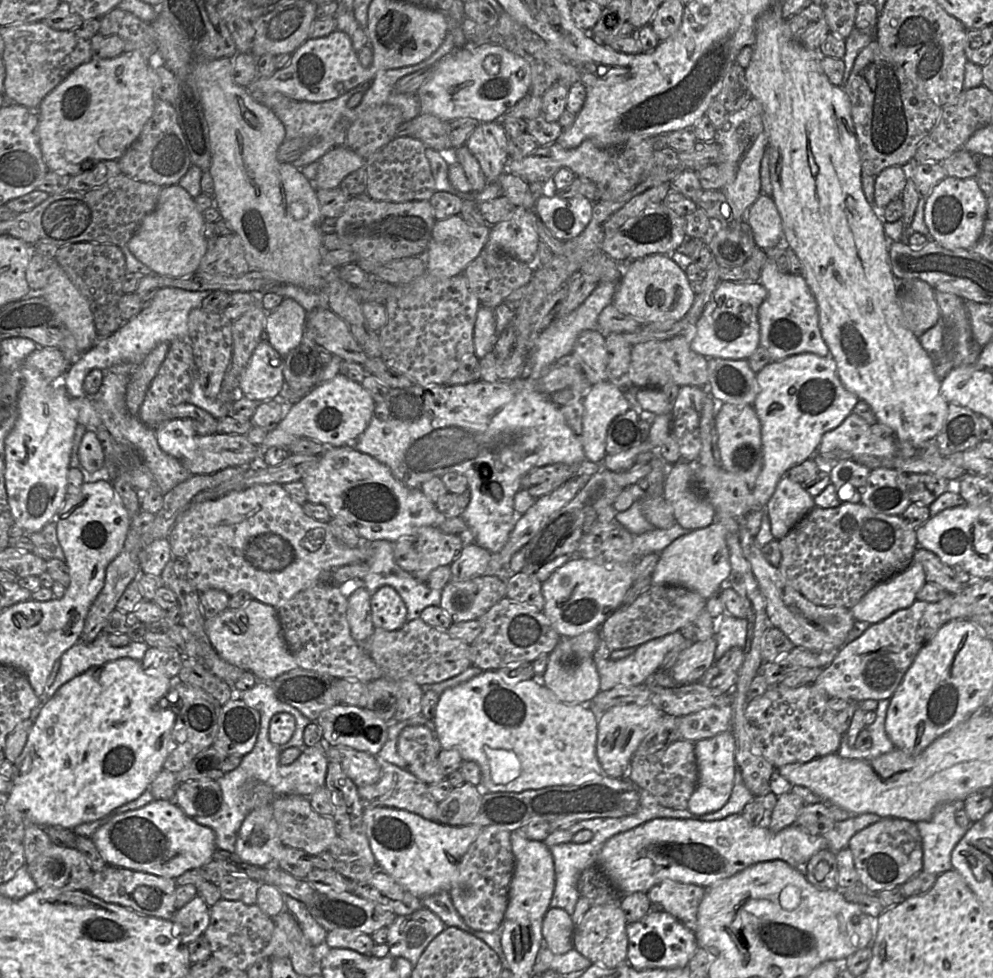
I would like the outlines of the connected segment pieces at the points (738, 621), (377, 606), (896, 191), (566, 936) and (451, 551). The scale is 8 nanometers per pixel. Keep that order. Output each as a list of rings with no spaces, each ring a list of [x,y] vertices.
[[[723,610],[715,619],[715,662],[721,659],[732,647],[739,647],[744,651],[747,629],[747,619],[733,617],[727,611]]]
[[[382,586],[370,598],[375,628],[393,631],[407,622],[407,609],[401,596],[391,586]]]
[[[891,166],[875,177],[875,204],[884,209],[892,200],[899,198],[907,180],[908,166]]]
[[[550,908],[543,919],[543,944],[554,954],[565,954],[573,947],[574,924],[562,908]]]
[[[437,526],[421,527],[415,535],[415,542],[420,562],[413,575],[421,582],[426,582],[434,569],[450,565],[465,546],[460,534],[446,534]]]

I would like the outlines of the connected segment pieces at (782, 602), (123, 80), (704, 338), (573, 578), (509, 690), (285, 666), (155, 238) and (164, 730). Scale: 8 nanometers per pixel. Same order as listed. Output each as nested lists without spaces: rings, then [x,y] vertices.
[[[741,525],[739,527],[740,546],[744,557],[758,583],[765,600],[765,608],[772,625],[782,631],[797,647],[813,651],[840,649],[854,626],[855,618],[845,607],[825,607],[812,603],[793,588],[778,567],[769,563],[755,543],[755,537]]]
[[[139,51],[123,52],[110,59],[91,58],[79,65],[42,100],[36,110],[39,143],[47,168],[73,176],[82,173],[89,162],[120,159],[152,116],[155,99],[155,75]]]
[[[720,281],[696,322],[691,349],[707,358],[747,360],[760,346],[758,309],[766,297],[767,290],[762,284]]]
[[[571,558],[542,582],[545,600],[542,612],[561,637],[574,637],[598,630],[610,615],[622,607],[624,598],[634,583],[635,562],[604,563]]]
[[[483,671],[467,682],[445,690],[440,695],[433,721],[441,749],[456,750],[460,753],[464,761],[474,761],[479,765],[482,774],[479,788],[483,793],[520,793],[526,790],[536,790],[550,786],[582,784],[594,777],[607,776],[596,756],[599,715],[601,714],[596,714],[588,705],[569,705],[559,701],[556,696],[541,683],[541,679],[533,678],[511,683],[510,680],[504,679],[497,671]]]
[[[252,599],[239,609],[227,608],[218,615],[205,619],[205,631],[217,652],[226,662],[252,672],[259,680],[271,682],[276,677],[298,668],[282,634],[277,609]]]
[[[179,184],[162,187],[155,209],[146,215],[127,246],[155,275],[185,278],[198,271],[207,252],[205,219],[190,194]]]
[[[125,657],[125,658],[119,658],[117,660],[109,661],[101,666],[92,667],[89,670],[87,670],[86,672],[76,676],[75,678],[73,678],[66,684],[64,684],[57,691],[57,693],[44,704],[39,716],[37,717],[36,721],[33,723],[32,728],[30,729],[28,739],[23,748],[22,753],[20,754],[20,756],[17,758],[17,760],[13,764],[13,766],[14,766],[14,773],[12,776],[13,788],[12,788],[11,792],[8,794],[8,800],[9,800],[9,803],[13,807],[15,807],[17,810],[19,810],[22,813],[24,822],[36,824],[41,827],[45,827],[45,826],[49,826],[49,825],[58,825],[58,826],[63,826],[63,827],[67,827],[67,828],[72,828],[75,825],[78,825],[78,824],[81,824],[84,822],[88,822],[88,821],[93,821],[93,820],[103,817],[104,815],[106,815],[107,813],[112,811],[113,809],[137,799],[146,789],[149,789],[150,783],[157,776],[157,774],[163,769],[163,764],[169,754],[169,751],[170,751],[171,731],[172,731],[172,728],[173,728],[175,720],[176,720],[176,712],[171,708],[171,706],[173,704],[170,701],[169,692],[172,689],[172,683],[174,683],[174,681],[176,681],[176,680],[180,680],[180,679],[178,677],[177,677],[177,679],[170,679],[170,678],[166,677],[165,675],[146,674],[144,669],[142,668],[140,661]]]

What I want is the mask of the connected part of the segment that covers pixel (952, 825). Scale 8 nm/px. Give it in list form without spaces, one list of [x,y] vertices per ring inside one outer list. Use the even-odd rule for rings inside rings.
[[[964,801],[943,803],[935,810],[929,820],[916,823],[923,846],[922,871],[934,874],[938,877],[952,869],[952,851],[968,831],[968,828],[961,827],[955,820],[955,813],[959,808],[963,808],[963,802]]]

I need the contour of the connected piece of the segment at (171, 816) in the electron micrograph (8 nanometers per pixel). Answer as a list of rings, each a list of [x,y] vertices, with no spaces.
[[[153,799],[141,808],[116,815],[100,826],[90,838],[107,865],[171,879],[209,863],[217,849],[213,830],[196,823],[173,800]]]

